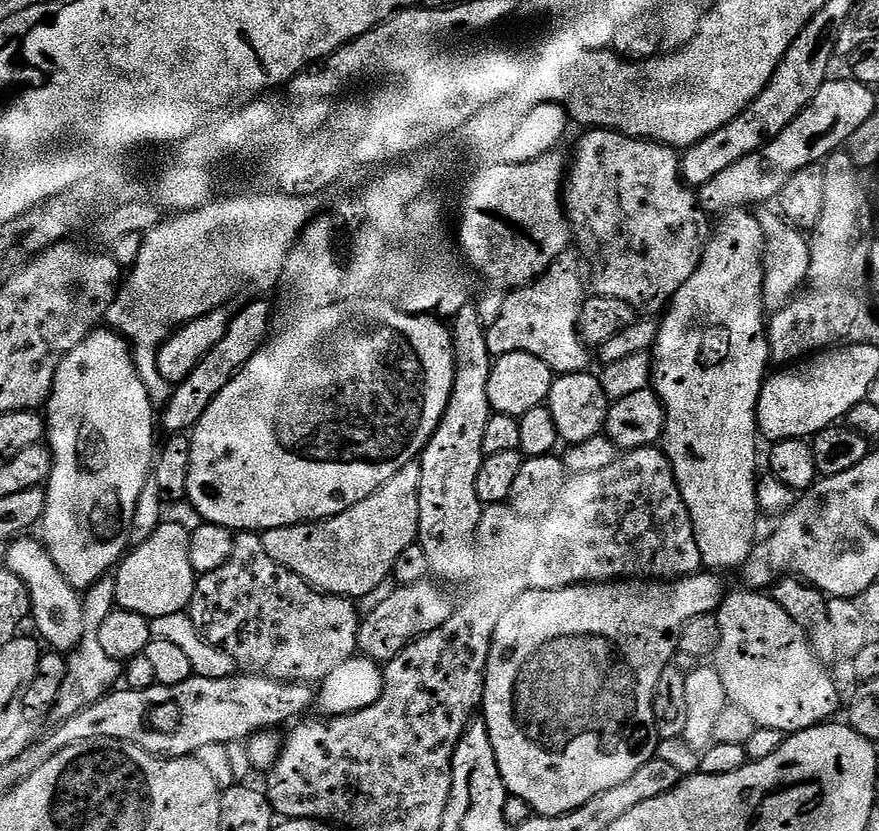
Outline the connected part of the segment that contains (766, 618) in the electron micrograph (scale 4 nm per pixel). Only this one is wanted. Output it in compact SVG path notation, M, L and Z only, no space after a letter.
M760 590L729 591L721 600L718 611L718 626L722 630L722 638L718 642L718 650L714 657L714 667L718 678L722 678L722 686L726 686L728 702L734 706L742 706L758 728L782 730L785 734L801 732L816 724L831 721L840 704L840 692L827 672L825 661L820 660L810 646L806 634L798 630L798 622L772 600L771 595Z

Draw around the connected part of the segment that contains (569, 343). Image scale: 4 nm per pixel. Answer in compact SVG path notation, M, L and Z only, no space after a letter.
M575 251L563 252L540 279L532 284L525 284L522 288L509 291L505 295L502 314L498 314L498 322L494 322L494 326L488 329L488 345L490 354L494 358L515 352L525 352L534 354L534 358L542 358L542 362L546 362L546 366L550 366L554 374L589 371L590 352L584 347L578 334L578 318L586 299L586 276L585 273L584 276L580 273L580 264L582 268L581 257Z

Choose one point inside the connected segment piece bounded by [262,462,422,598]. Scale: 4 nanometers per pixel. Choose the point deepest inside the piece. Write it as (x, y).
(347, 555)

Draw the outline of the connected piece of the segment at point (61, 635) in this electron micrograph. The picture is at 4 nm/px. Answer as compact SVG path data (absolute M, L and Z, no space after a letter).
M25 534L8 544L6 566L11 572L18 574L18 578L22 578L28 586L32 603L30 620L31 623L36 623L35 631L39 639L49 649L67 654L84 637L84 602L78 589L70 586L62 570L54 566L54 558L50 558L48 549L39 539L31 540L32 538Z

